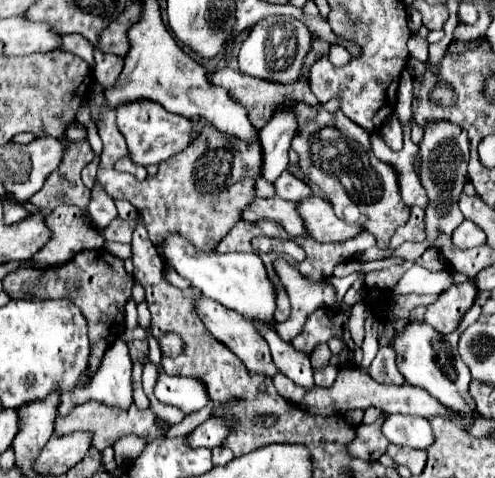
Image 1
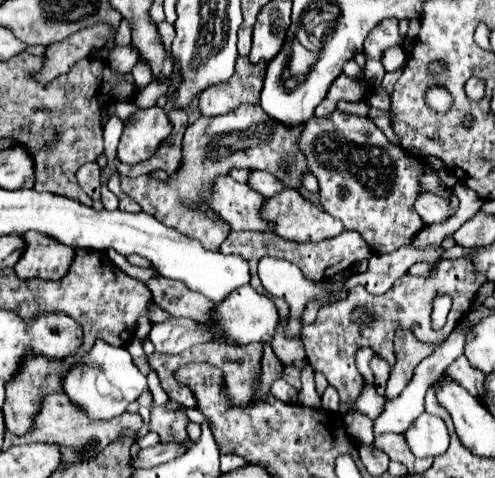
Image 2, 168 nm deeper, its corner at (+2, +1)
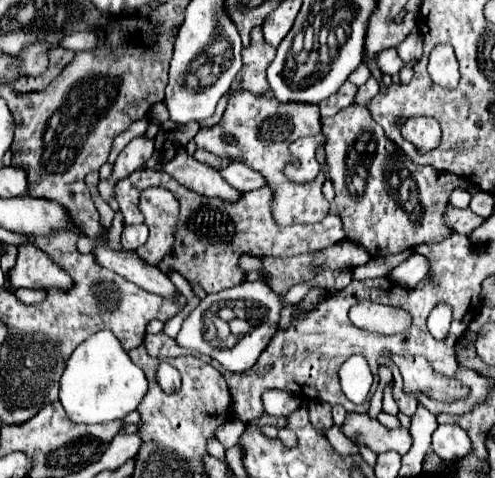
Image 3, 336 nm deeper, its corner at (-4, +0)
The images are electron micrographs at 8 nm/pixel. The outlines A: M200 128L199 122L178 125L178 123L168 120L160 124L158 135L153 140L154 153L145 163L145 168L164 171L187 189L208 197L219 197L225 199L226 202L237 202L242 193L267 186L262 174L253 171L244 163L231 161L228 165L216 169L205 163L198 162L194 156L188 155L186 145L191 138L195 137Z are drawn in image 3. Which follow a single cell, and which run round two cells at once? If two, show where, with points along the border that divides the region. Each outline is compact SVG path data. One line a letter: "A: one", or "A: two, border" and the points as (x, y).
A: two, border (217, 169), (217, 172), (241, 193)

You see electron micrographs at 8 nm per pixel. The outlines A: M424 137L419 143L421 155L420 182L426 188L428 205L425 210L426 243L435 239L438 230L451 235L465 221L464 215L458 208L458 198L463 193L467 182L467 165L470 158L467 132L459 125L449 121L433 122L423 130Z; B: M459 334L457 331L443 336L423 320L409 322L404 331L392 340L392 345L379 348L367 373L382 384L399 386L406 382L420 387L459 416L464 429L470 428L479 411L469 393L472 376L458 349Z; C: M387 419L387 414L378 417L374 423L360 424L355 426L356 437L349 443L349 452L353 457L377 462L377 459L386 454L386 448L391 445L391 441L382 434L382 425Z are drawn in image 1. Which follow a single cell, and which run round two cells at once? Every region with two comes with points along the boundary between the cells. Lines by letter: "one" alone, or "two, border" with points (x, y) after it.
A: one
B: two, border (392, 345), (396, 355), (396, 366), (405, 381)
C: one

